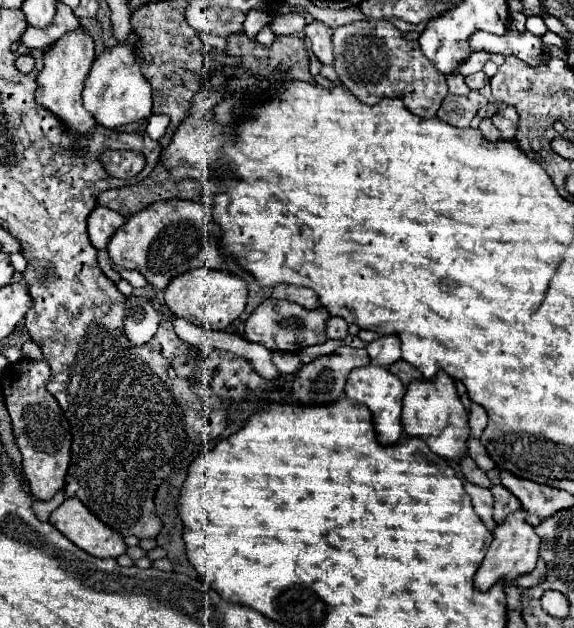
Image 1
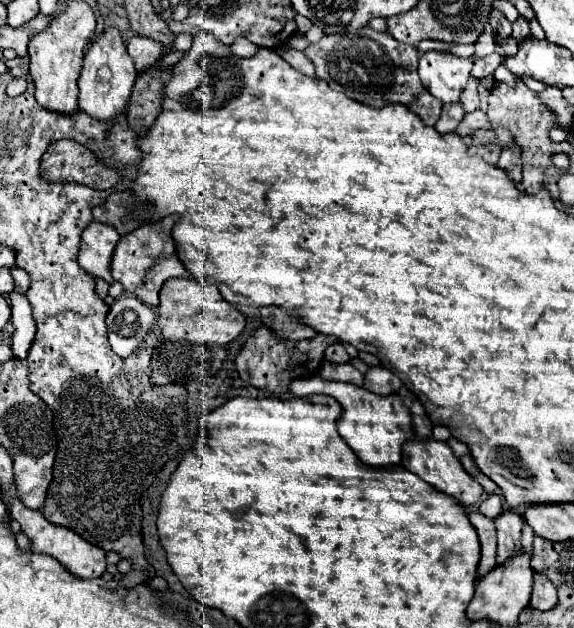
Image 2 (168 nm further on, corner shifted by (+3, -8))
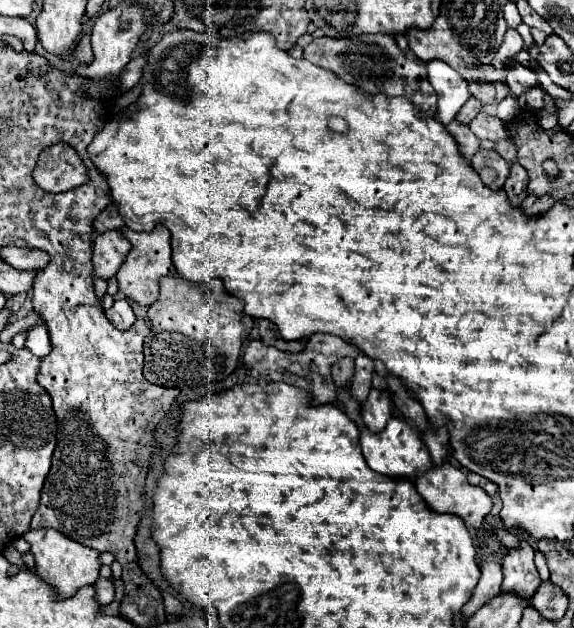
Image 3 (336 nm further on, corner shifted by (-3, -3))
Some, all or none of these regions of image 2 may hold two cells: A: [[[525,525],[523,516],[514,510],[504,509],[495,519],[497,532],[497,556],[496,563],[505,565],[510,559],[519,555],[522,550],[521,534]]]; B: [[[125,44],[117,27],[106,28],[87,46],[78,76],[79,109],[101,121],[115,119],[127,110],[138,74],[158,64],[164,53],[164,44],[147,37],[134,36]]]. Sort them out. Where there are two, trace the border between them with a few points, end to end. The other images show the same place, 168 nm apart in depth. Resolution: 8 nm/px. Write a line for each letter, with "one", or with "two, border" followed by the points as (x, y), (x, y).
A: one
B: two, border (127, 44), (127, 53), (138, 73)

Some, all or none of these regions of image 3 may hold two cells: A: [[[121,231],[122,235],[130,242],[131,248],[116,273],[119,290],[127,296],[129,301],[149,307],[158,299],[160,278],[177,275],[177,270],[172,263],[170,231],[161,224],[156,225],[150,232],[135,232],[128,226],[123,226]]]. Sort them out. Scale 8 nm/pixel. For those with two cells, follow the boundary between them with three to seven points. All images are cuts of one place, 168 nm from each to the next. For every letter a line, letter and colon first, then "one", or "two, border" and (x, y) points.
A: one

